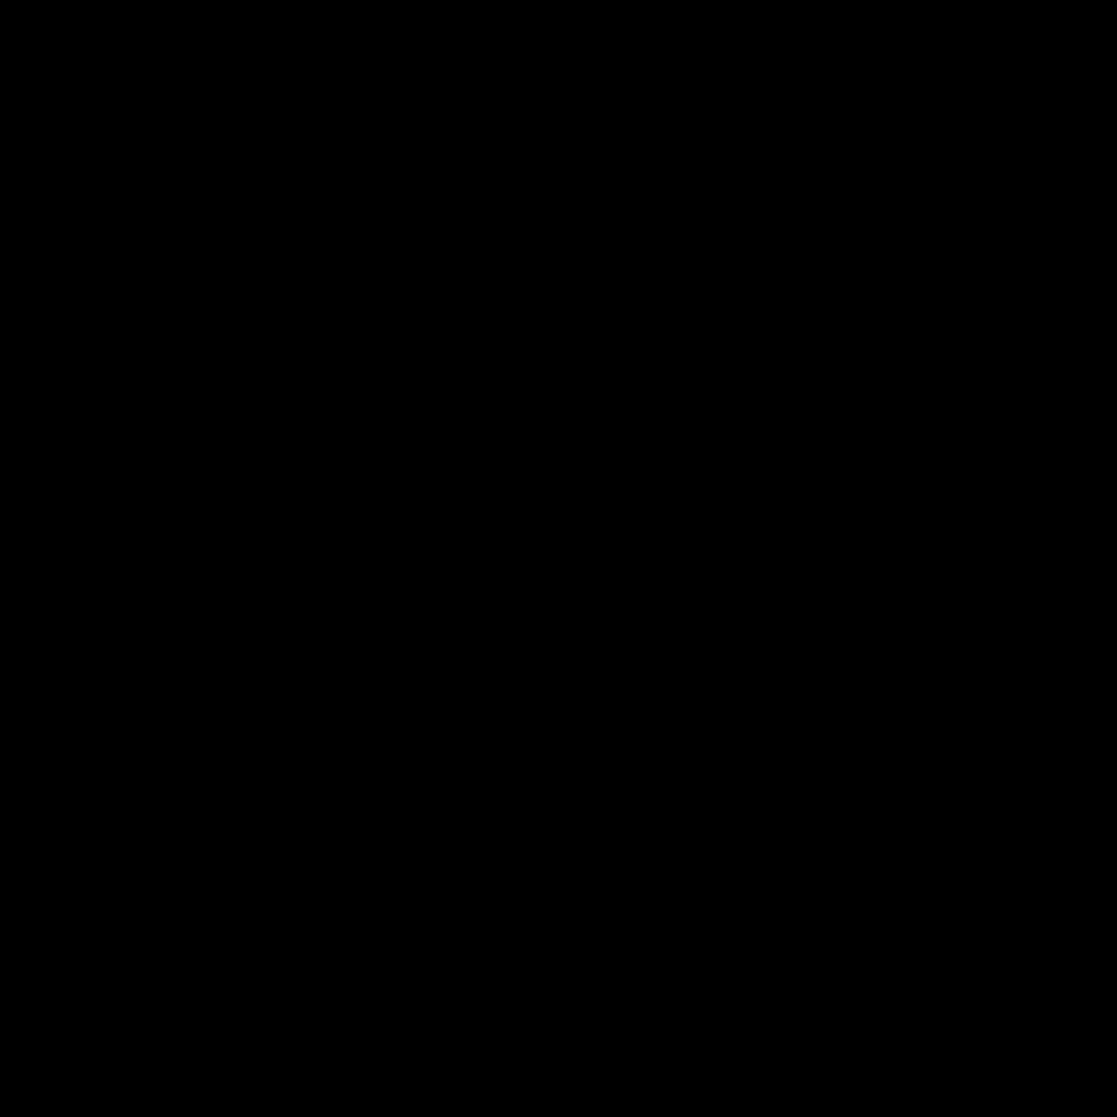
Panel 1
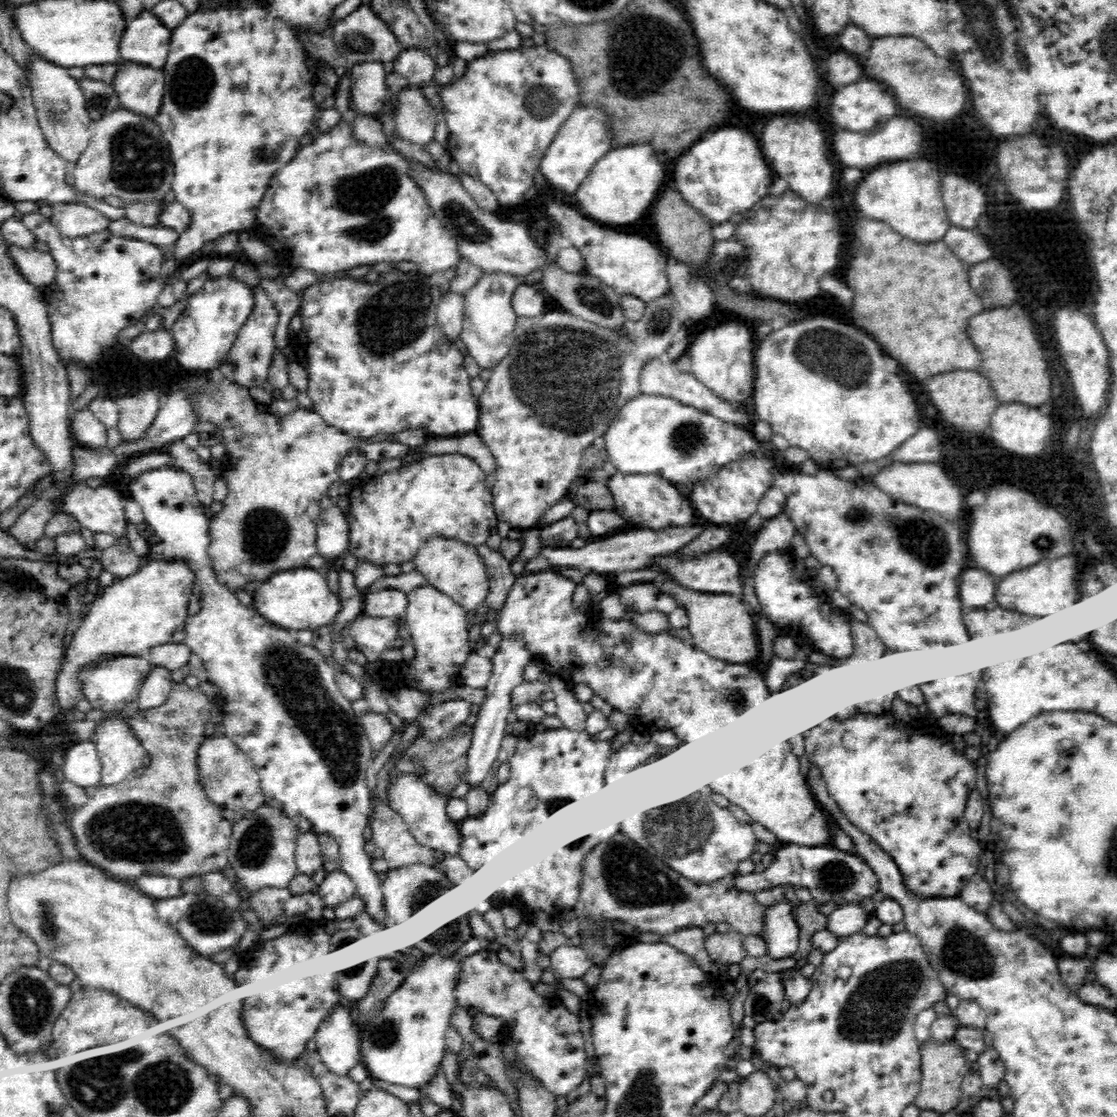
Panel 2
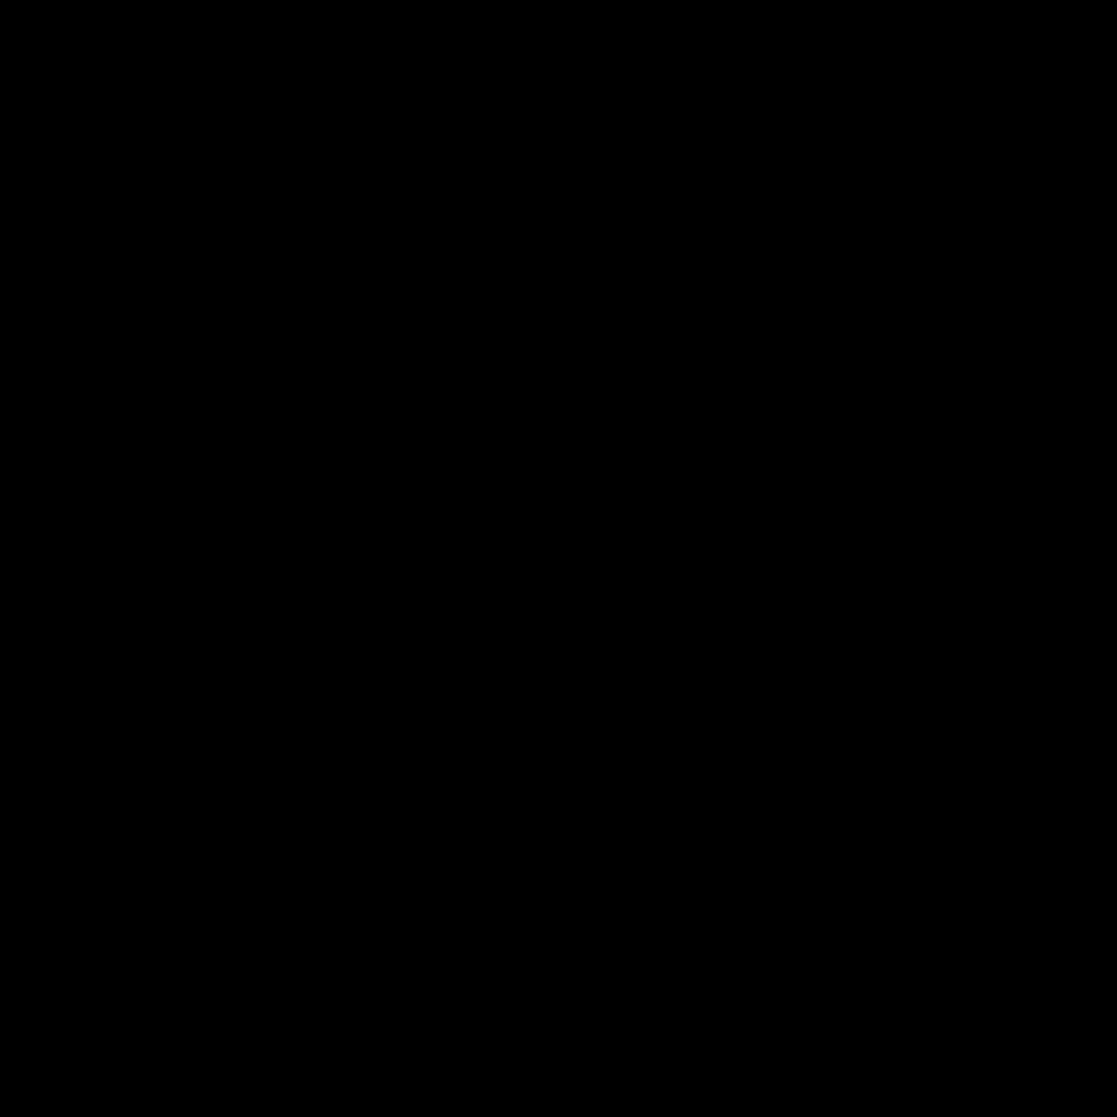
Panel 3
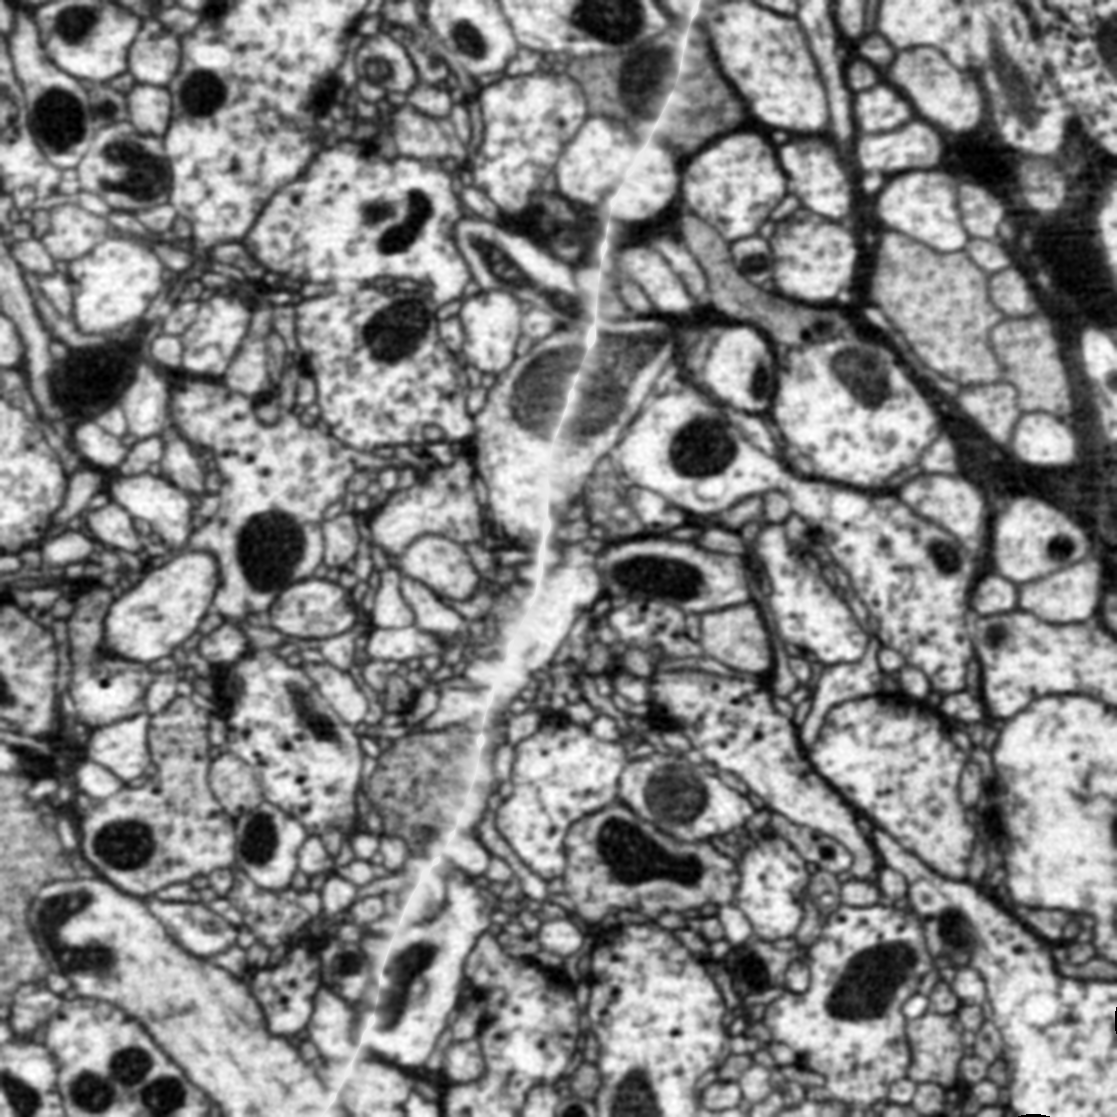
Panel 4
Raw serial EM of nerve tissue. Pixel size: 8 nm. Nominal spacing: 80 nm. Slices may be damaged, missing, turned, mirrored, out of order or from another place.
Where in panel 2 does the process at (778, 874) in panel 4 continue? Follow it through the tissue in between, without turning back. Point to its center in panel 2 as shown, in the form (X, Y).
(780, 931)

